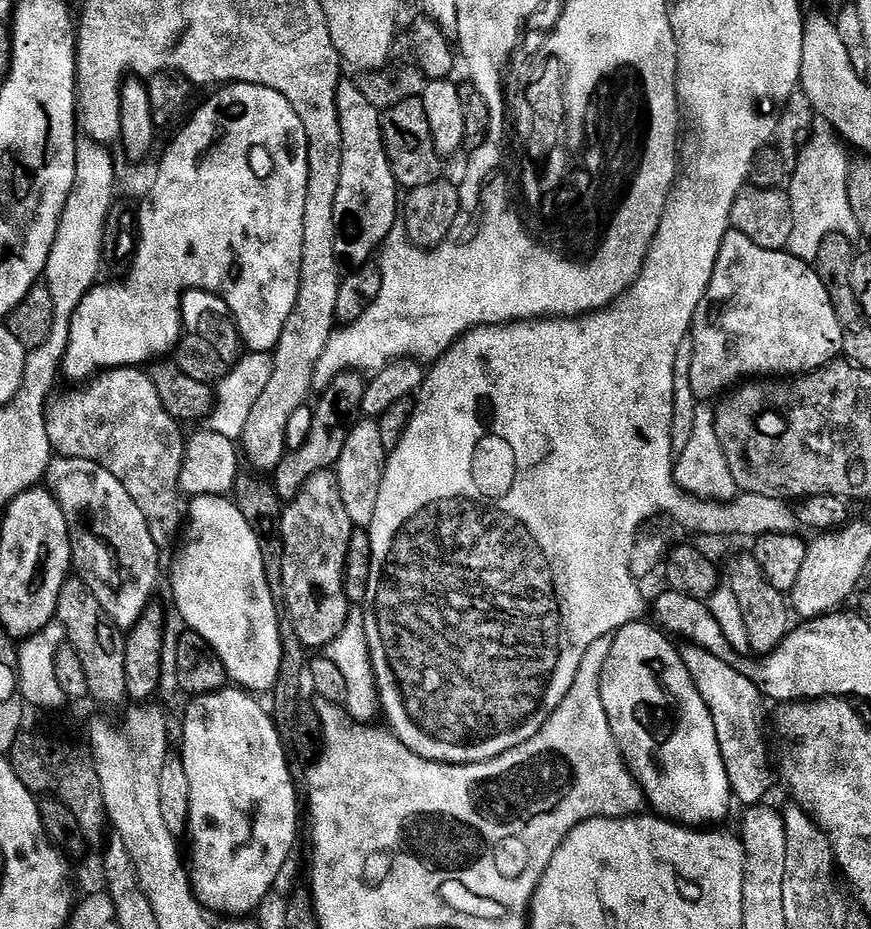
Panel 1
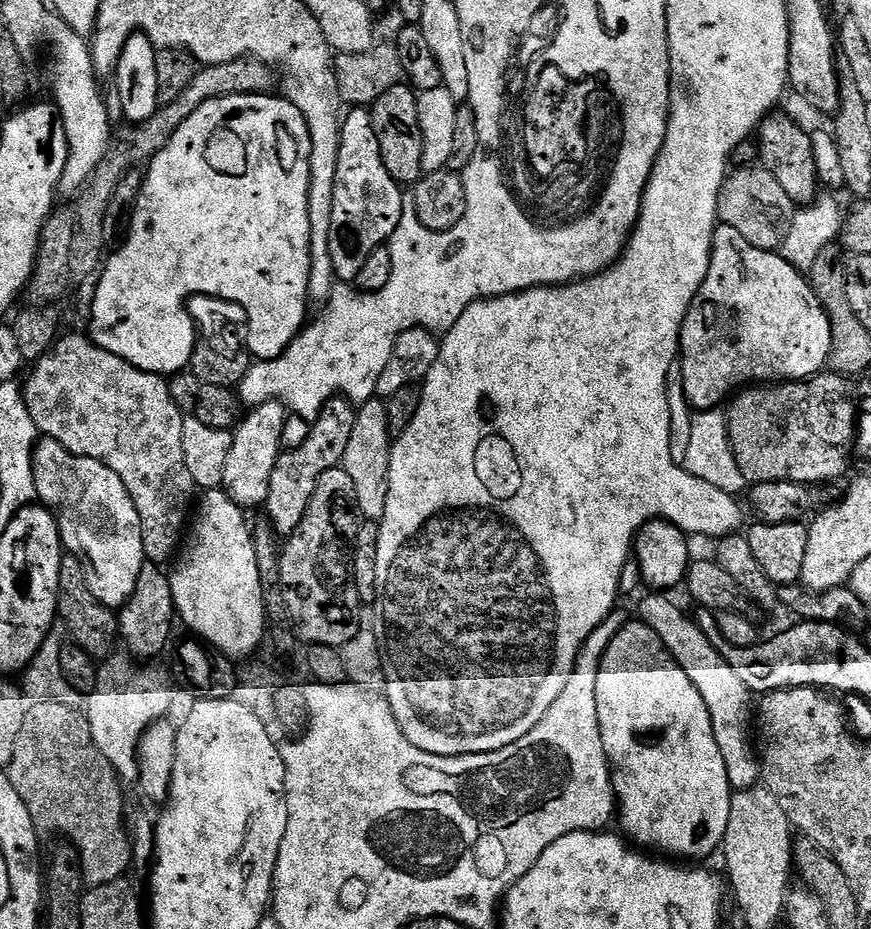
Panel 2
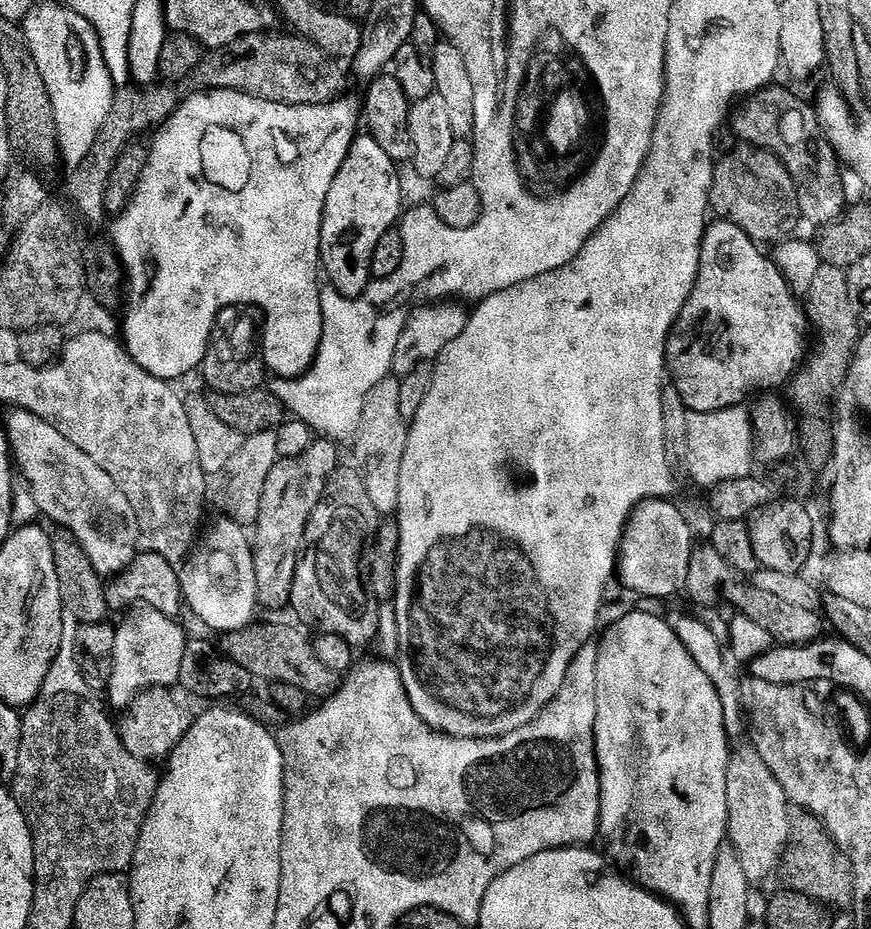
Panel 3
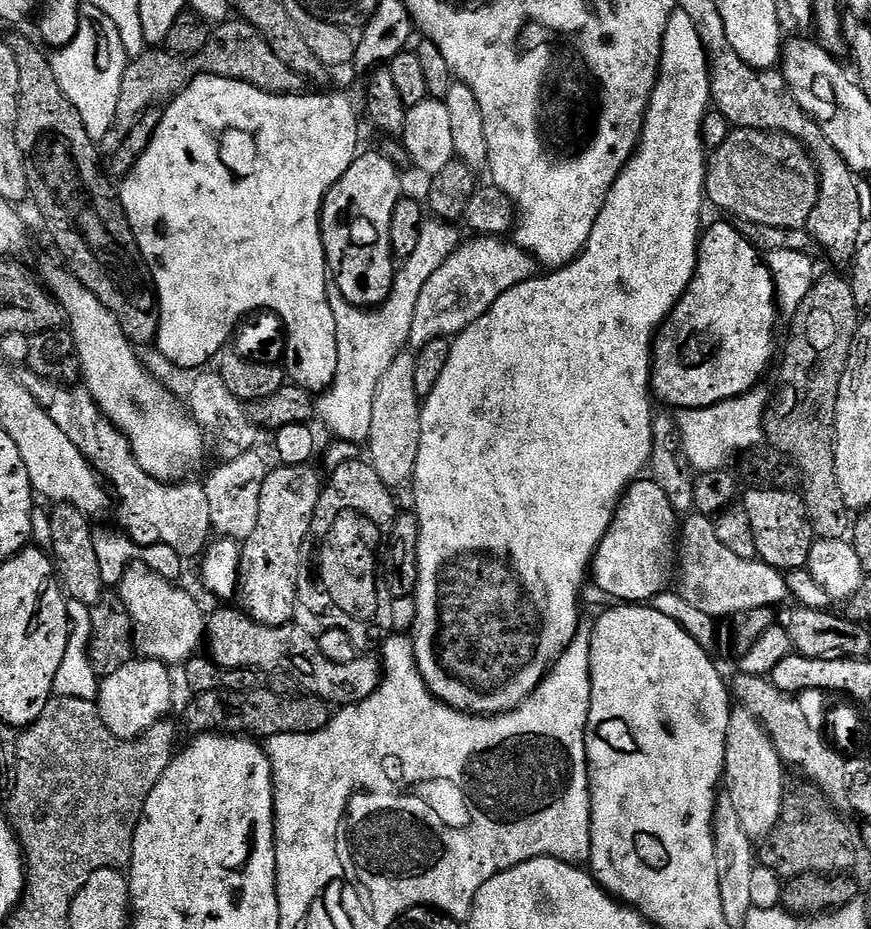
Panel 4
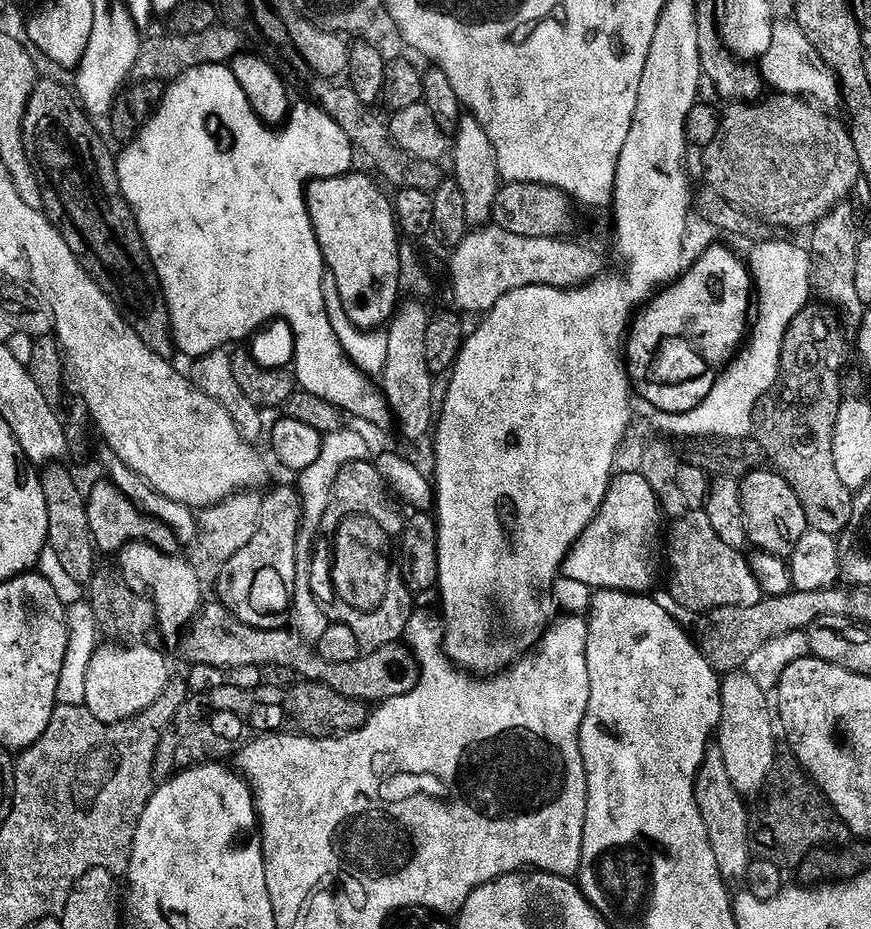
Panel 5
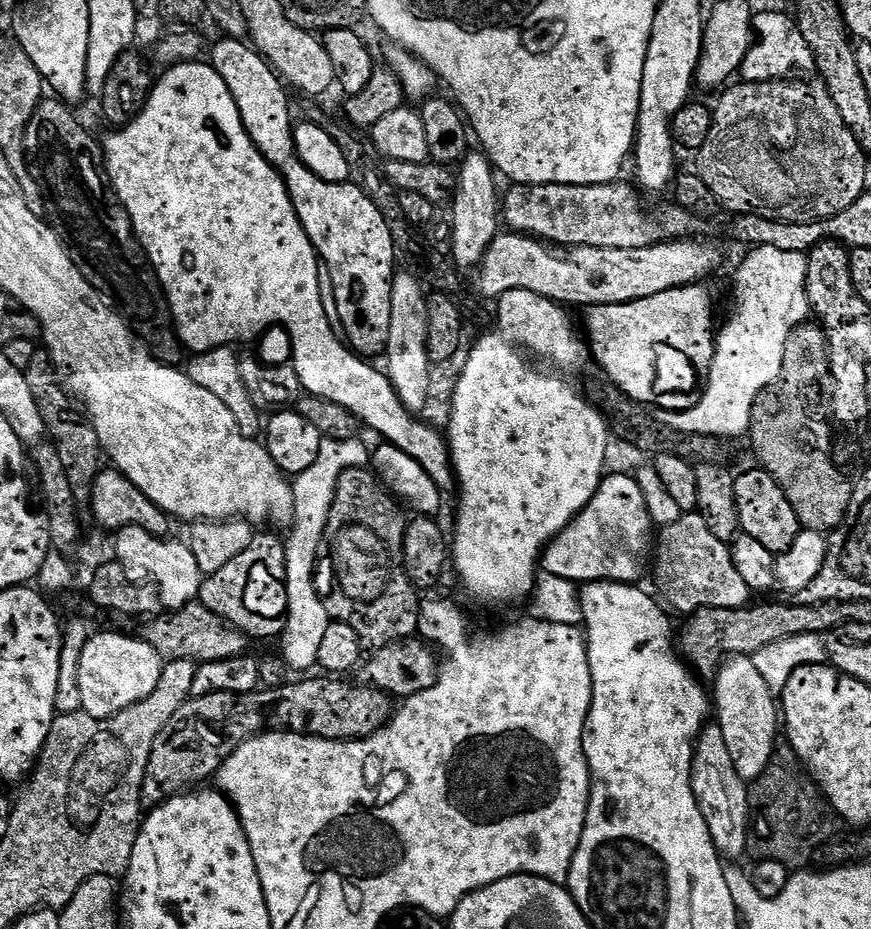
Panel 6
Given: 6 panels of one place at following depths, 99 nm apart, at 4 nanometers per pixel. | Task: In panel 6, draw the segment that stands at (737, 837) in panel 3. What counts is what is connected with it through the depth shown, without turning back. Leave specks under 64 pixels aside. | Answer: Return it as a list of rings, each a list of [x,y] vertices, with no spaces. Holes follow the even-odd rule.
[[[734,656],[720,665],[714,681],[714,720],[720,725],[734,770],[746,782],[757,780],[772,760],[778,743],[778,700],[766,686],[751,656]]]

